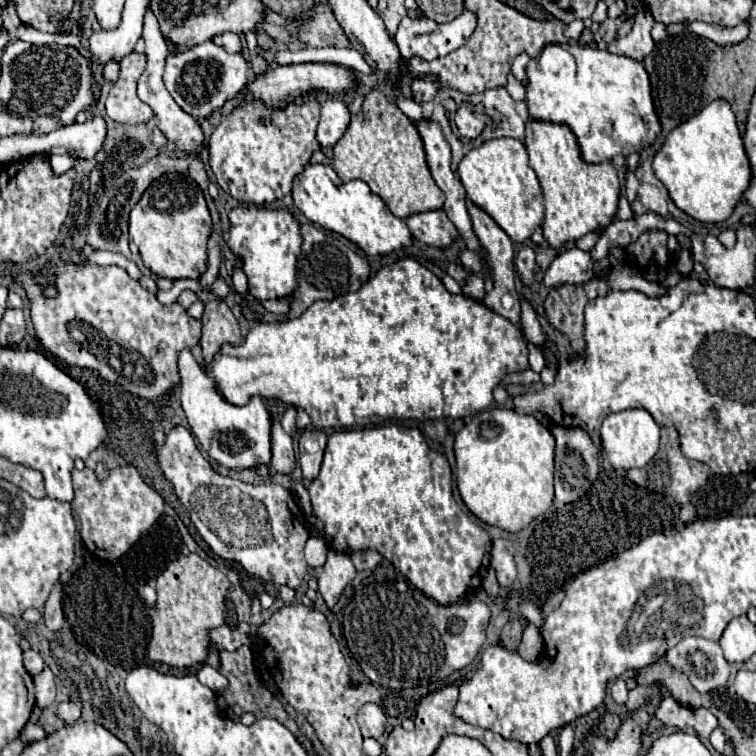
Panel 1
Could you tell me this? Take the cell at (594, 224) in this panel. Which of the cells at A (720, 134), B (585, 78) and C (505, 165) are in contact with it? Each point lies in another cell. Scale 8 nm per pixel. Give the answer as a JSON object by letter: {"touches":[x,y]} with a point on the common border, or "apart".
{"A":"apart","B":{"touches":[575,139]},"C":{"touches":[537,179]}}

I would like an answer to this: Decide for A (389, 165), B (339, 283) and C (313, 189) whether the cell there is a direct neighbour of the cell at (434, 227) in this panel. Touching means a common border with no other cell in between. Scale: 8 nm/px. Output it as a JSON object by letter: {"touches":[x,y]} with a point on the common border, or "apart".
{"A":{"touches":[422,212]},"B":"apart","C":{"touches":[408,229]}}

